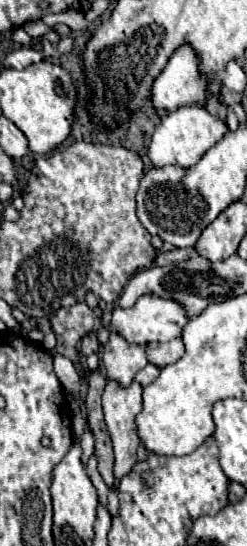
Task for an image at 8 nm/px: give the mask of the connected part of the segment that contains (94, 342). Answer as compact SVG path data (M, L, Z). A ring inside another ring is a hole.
M90 332L90 334L86 334L86 336L82 338L80 352L82 352L84 356L88 356L88 354L92 354L92 352L100 352L100 342L98 342L98 338L96 338L94 332Z

